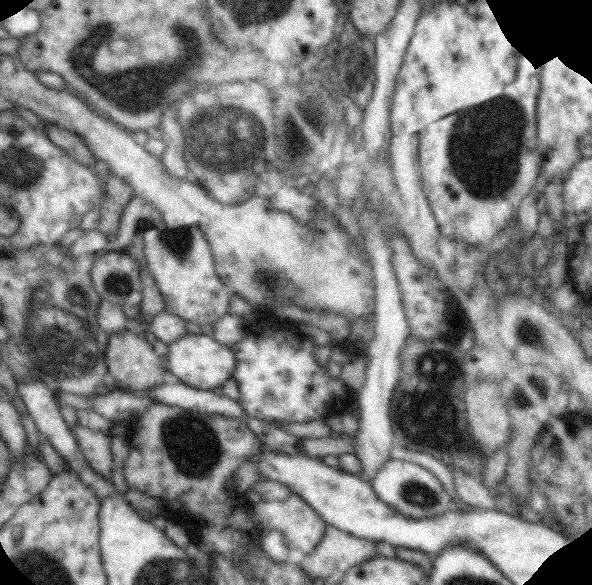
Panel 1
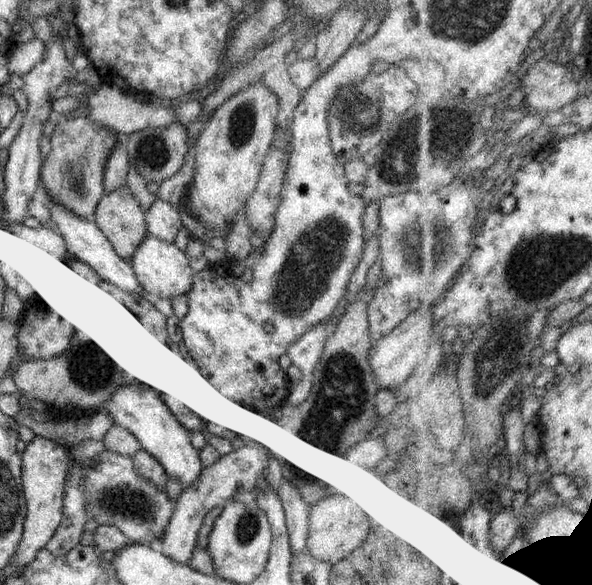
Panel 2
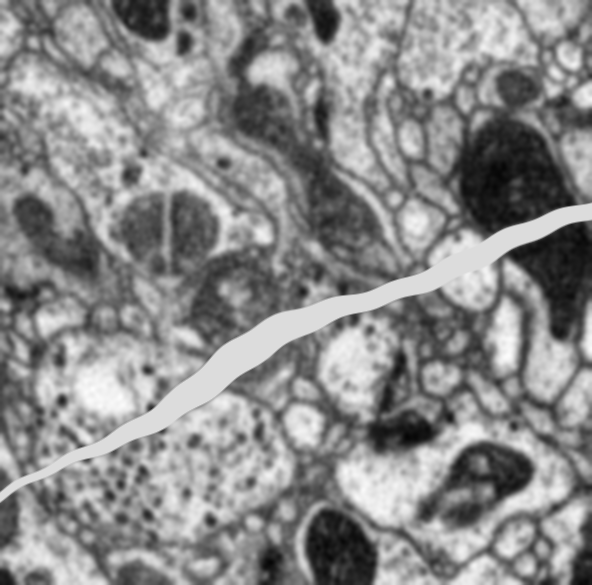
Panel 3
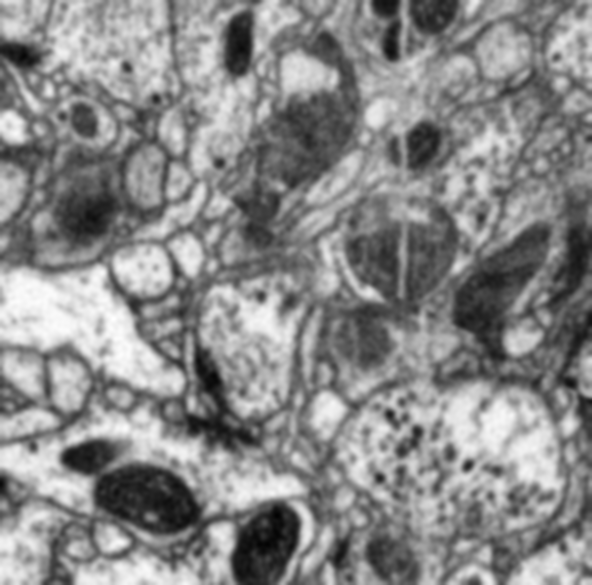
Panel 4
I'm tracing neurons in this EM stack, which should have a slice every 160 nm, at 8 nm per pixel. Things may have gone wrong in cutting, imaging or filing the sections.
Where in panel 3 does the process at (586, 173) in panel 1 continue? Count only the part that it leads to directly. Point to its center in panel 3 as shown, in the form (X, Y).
(66, 313)

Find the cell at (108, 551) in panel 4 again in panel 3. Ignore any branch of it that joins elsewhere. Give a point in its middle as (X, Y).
(516, 536)

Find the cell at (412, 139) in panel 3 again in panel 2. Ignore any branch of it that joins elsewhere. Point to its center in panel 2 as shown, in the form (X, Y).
(163, 221)

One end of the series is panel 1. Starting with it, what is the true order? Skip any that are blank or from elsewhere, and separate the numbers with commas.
1, 2, 4, 3

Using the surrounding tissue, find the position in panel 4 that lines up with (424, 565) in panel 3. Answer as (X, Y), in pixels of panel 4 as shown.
(187, 554)

